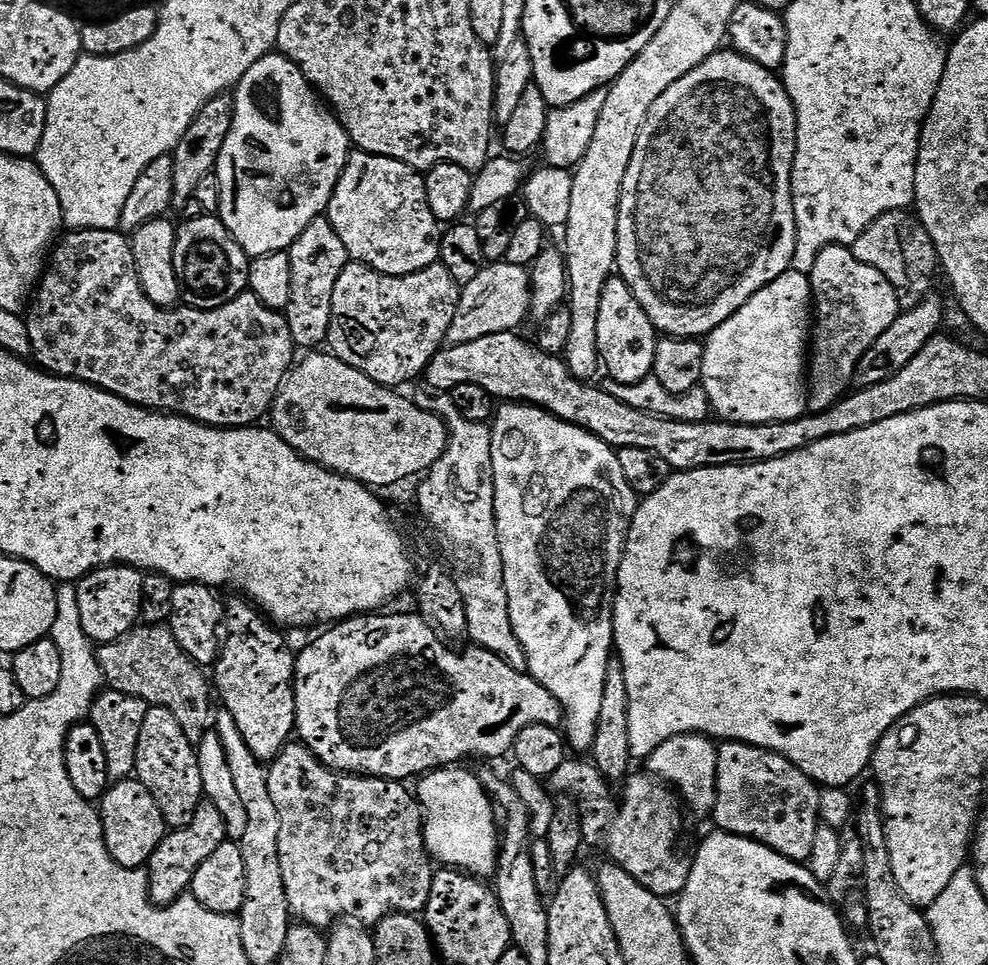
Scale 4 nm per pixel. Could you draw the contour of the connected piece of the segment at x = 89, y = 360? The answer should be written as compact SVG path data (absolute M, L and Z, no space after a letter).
M82 228L69 231L67 234L69 236L64 241L61 239L55 245L54 251L47 261L46 271L40 277L40 283L35 289L30 307L26 312L28 333L32 343L32 356L43 371L51 372L54 376L68 376L72 380L84 380L87 384L94 385L95 388L104 388L107 392L113 392L115 396L121 396L131 404L139 404L141 408L174 412L177 416L188 416L192 420L198 421L199 424L209 424L215 428L246 428L263 421L260 419L263 416L265 419L271 413L272 403L275 402L276 395L284 387L284 381L288 379L288 373L294 367L294 359L292 360L294 345L288 318L283 311L266 306L251 290L246 290L238 298L226 302L226 306L218 306L214 310L202 310L187 306L159 308L154 302L150 302L150 298L146 298L146 294L142 290L140 279L136 273L132 242L123 231Z

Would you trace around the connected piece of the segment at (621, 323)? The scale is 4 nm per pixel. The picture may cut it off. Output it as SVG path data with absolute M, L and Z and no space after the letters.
M610 278L602 290L602 302L598 302L598 350L600 363L607 375L620 384L637 384L652 375L654 350L658 333L650 322L646 310L634 298L630 286L619 278Z

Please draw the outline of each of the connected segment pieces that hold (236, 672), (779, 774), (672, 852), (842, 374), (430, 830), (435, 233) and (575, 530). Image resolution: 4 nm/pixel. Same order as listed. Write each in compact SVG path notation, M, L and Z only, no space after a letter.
M244 598L236 599L240 600L229 599L226 604L226 635L214 665L214 688L220 691L223 711L232 715L242 738L246 738L250 754L262 762L271 762L289 744L296 730L296 652L284 641L285 633L255 604Z
M739 742L719 745L714 819L721 832L757 840L791 860L807 861L814 834L822 826L820 794L816 781L777 752Z
M566 758L562 766L554 770L550 783L556 794L575 800L582 818L585 845L604 847L608 855L605 857L626 870L630 878L638 878L646 890L665 898L676 898L686 886L692 869L692 856L680 849L685 809L679 795L669 785L657 782L651 775L643 775L632 774L623 781L624 801L621 804L612 793L614 788L610 781L595 764L584 758Z
M829 244L816 255L810 279L814 325L808 367L808 412L821 412L849 391L855 372L852 366L896 321L901 307L894 286L874 266L858 262L851 247L842 244Z
M464 766L438 768L419 777L414 795L420 801L424 812L424 845L433 861L457 870L463 870L478 878L488 878L495 873L496 857L500 851L501 833L498 831L498 812L492 803L491 796L484 791L481 777L467 772Z
M353 151L328 203L326 219L334 226L338 238L342 238L342 246L346 246L349 257L355 263L367 264L375 272L387 276L405 276L429 268L440 259L441 221L434 218L430 202L426 202L424 176L406 162L375 156L369 152Z
M508 402L503 405L504 408L495 413L494 419L491 421L492 430L492 461L494 462L494 514L496 515L496 529L498 530L498 542L500 543L500 553L502 554L502 562L504 563L504 581L506 582L506 598L510 606L510 626L514 626L514 634L518 638L518 642L522 646L522 650L528 659L528 667L526 669L529 676L542 686L546 686L546 690L550 690L550 694L554 694L554 698L558 698L560 708L564 711L566 719L566 744L569 749L572 748L573 753L584 754L591 749L595 742L595 731L598 727L598 716L601 713L603 687L606 685L606 672L608 661L614 656L614 641L612 638L612 611L614 610L614 602L616 601L616 575L620 569L622 562L622 554L626 538L628 537L628 529L632 526L632 519L636 513L636 505L638 497L636 492L630 486L630 482L626 482L626 474L622 474L622 462L618 462L616 457L617 449L610 447L606 442L602 442L602 438L598 438L593 432L588 432L584 428L574 426L570 422L566 422L562 418L558 418L554 414L550 414L544 408L537 408L535 404L521 404L519 402Z

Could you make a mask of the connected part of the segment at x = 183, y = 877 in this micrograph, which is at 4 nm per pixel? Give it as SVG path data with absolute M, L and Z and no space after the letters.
M201 802L198 810L194 810L194 818L184 828L169 831L168 835L160 841L158 850L148 860L146 871L148 873L148 898L157 906L172 904L185 895L192 887L194 873L198 866L218 850L228 840L226 821L218 812L217 806L209 802Z

